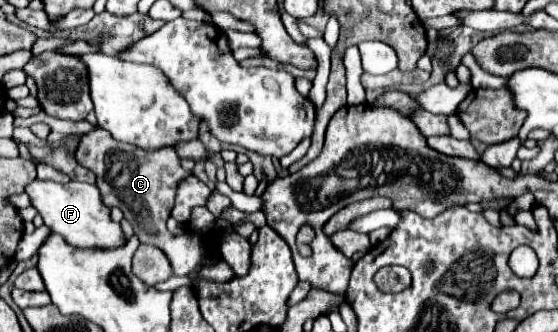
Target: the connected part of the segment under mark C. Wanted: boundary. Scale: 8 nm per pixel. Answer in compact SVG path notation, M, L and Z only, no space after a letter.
M98 128L82 136L82 142L76 150L76 160L96 174L96 186L102 192L102 204L108 204L108 208L118 206L124 212L124 218L132 224L140 244L154 244L166 252L166 258L170 260L172 272L176 276L186 276L198 266L198 262L206 256L206 248L200 236L194 232L176 236L166 228L166 216L170 216L174 208L176 188L180 180L188 176L180 166L180 158L174 148L142 152L142 148L134 148L134 144L116 142L110 132Z

